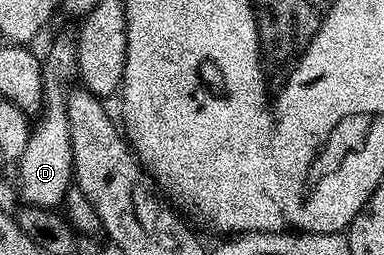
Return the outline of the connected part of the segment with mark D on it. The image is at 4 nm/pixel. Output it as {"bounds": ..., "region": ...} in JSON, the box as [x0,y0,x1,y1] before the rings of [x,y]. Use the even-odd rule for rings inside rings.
{"bounds":[16,41,78,207],"region":[[[54,41],[42,63],[42,96],[44,108],[28,139],[28,147],[16,159],[18,165],[18,189],[26,205],[58,207],[66,200],[72,188],[74,164],[72,163],[72,139],[68,135],[68,111],[66,95],[78,67],[78,50],[75,42]],[[39,120],[39,121],[38,121]]]}

